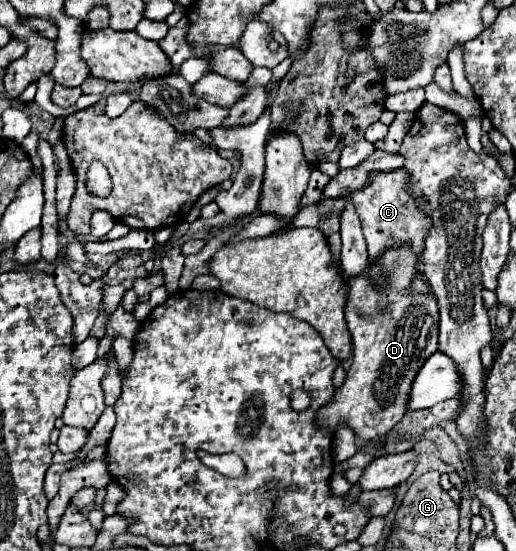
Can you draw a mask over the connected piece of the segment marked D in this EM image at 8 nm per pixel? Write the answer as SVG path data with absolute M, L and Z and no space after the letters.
M400 244L398 248L386 248L378 260L370 260L368 270L364 274L350 278L348 300L346 300L346 322L354 344L352 366L346 374L344 386L334 392L334 400L322 406L322 410L318 410L318 424L322 428L330 428L334 432L338 424L348 420L348 426L354 428L360 438L374 440L390 432L394 424L400 422L402 416L406 414L414 376L418 374L426 358L438 350L436 298L434 294L414 294L410 290L412 280L418 272L416 264L418 264L418 254L408 244Z

